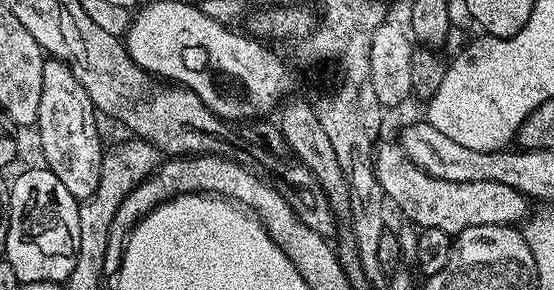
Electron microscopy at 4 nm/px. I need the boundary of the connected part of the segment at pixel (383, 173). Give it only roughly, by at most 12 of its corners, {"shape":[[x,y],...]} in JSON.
{"shape":[[398,142],[374,152],[389,201],[417,229],[519,225],[530,200],[501,182],[431,177]]}

